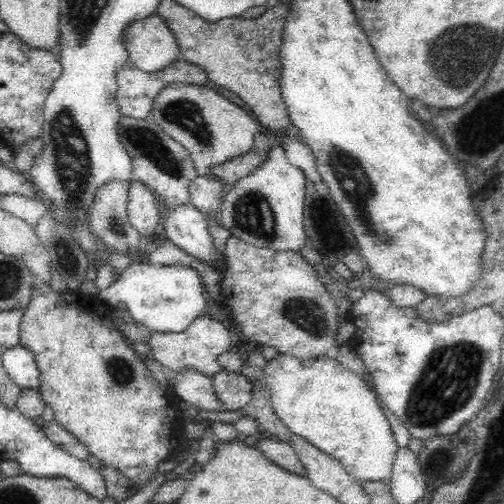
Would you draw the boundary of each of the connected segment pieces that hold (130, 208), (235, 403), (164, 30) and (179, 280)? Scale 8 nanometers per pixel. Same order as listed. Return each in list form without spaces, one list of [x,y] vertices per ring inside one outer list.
[[[137,178],[131,182],[128,192],[127,217],[130,224],[145,240],[159,233],[159,221],[162,220],[163,207],[158,205],[154,194]]]
[[[222,369],[212,376],[211,381],[221,408],[228,412],[244,408],[253,397],[252,385],[241,373]]]
[[[154,14],[132,21],[123,32],[129,64],[148,74],[182,60],[172,31]]]
[[[133,261],[125,272],[108,288],[101,290],[98,296],[111,309],[120,305],[126,306],[130,316],[152,332],[178,334],[184,332],[189,324],[202,314],[206,306],[204,289],[202,277],[187,263],[180,266],[154,266],[147,261]]]

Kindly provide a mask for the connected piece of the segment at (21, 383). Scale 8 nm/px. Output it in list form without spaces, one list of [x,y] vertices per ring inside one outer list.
[[[22,345],[14,346],[3,351],[1,361],[9,377],[21,389],[38,390],[40,373],[32,352]]]

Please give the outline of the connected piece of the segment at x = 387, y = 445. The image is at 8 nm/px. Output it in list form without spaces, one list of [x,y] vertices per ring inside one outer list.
[[[278,353],[266,363],[263,375],[270,391],[272,408],[292,434],[302,436],[322,452],[338,460],[356,481],[363,483],[389,480],[398,445],[377,396],[368,388],[362,376],[338,362],[333,353],[306,359]]]

